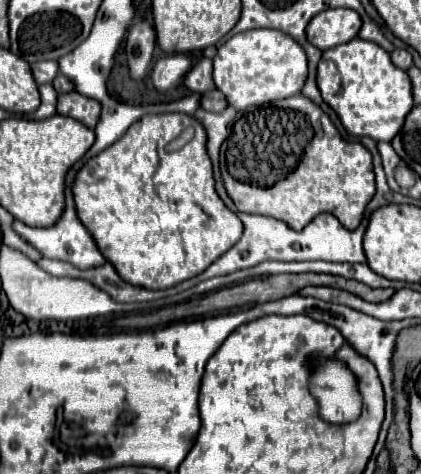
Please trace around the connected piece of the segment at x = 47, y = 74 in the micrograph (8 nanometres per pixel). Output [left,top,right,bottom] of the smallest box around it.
[32,61,58,85]

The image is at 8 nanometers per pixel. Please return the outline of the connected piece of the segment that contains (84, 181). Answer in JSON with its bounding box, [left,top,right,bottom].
[72,113,244,289]

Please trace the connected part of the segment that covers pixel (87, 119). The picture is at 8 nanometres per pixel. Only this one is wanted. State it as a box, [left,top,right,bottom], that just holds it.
[56,91,100,129]

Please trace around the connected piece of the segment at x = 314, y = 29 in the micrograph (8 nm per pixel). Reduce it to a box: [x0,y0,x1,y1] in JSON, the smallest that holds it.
[306,9,362,51]

